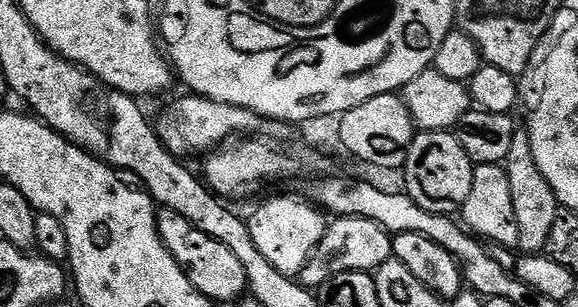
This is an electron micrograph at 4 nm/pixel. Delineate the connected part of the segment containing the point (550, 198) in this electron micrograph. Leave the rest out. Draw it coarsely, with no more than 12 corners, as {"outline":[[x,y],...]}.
{"outline":[[515,130],[504,160],[522,255],[545,252],[560,210],[532,157]]}

